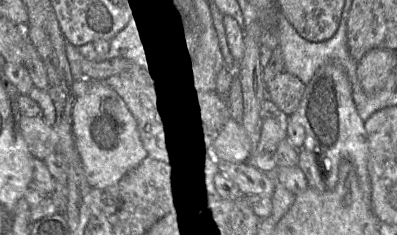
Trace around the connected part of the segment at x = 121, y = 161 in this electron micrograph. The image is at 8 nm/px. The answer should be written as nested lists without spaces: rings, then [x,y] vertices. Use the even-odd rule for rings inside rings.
[[[92,80],[85,94],[76,97],[73,106],[73,134],[86,176],[92,188],[105,188],[117,184],[148,156],[138,123],[124,98],[103,80]]]

